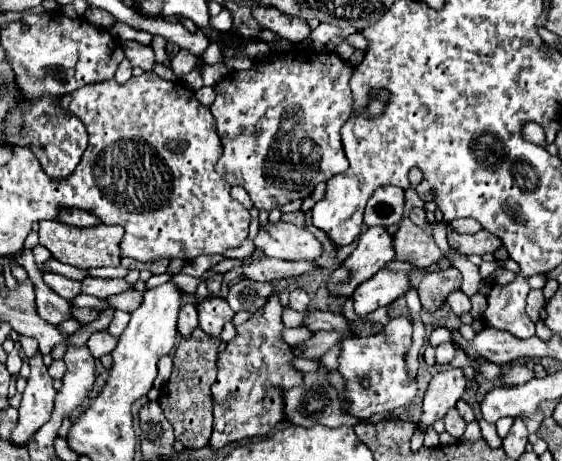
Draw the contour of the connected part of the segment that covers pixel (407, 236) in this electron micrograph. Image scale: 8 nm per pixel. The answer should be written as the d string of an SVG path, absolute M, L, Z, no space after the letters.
M403 218L399 230L393 236L397 260L411 262L417 268L437 264L443 258L443 254L433 238L433 226L435 224L431 222L427 222L425 226L417 226L415 222L411 222L411 218Z

